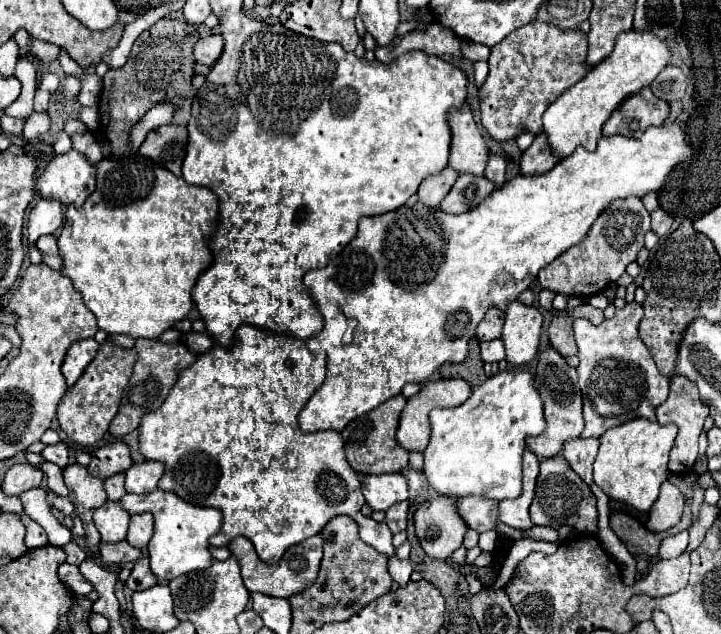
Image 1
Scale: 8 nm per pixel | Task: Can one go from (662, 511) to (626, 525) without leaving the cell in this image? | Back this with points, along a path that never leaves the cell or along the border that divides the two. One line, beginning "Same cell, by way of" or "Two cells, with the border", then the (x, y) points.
Two cells, with the border (645, 524), (651, 532), (670, 531), (671, 528), (674, 528), (678, 524)

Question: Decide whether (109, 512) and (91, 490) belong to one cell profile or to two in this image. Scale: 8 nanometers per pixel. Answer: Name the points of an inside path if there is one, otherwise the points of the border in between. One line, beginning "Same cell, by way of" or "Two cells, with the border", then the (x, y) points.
Two cells, with the border (102, 543), (99, 531), (95, 528), (95, 522), (93, 522), (93, 514), (108, 499)

